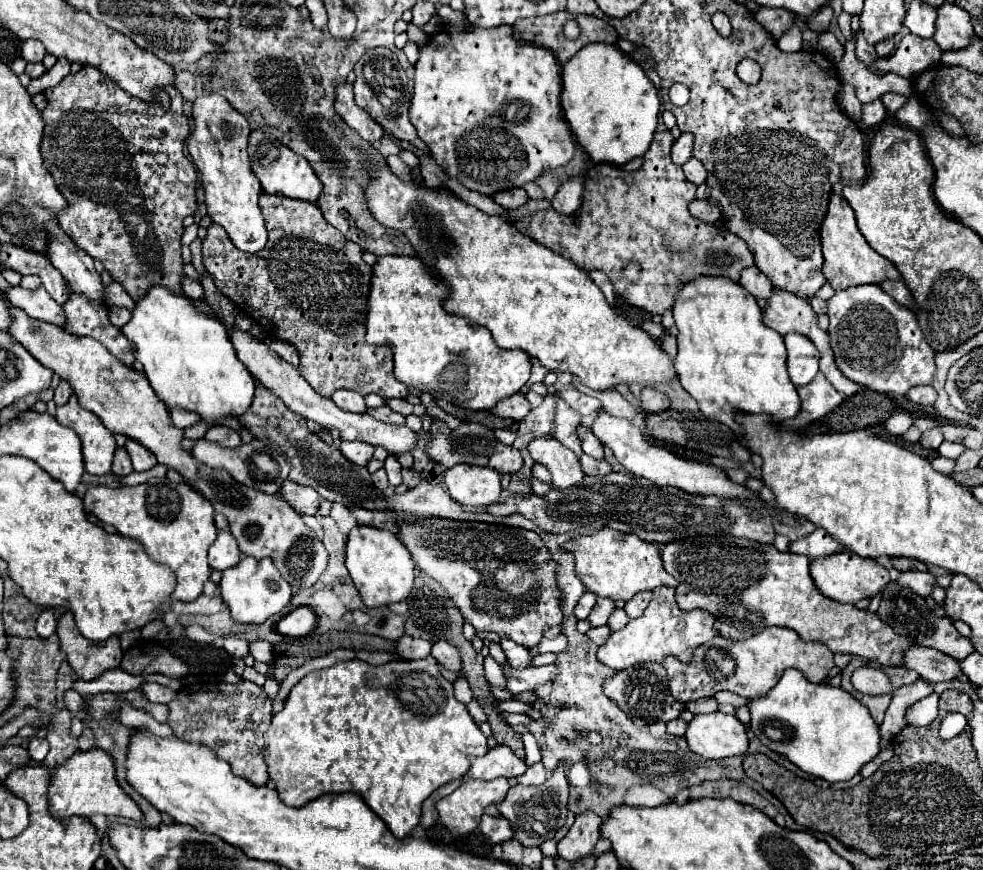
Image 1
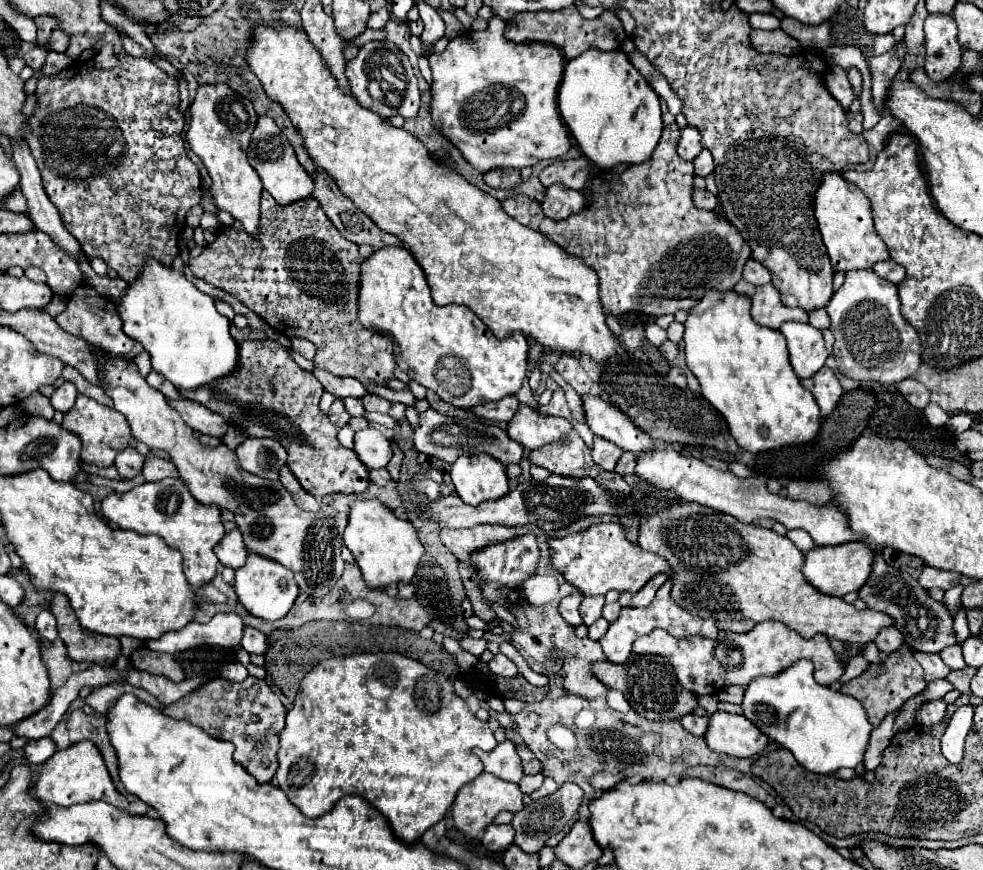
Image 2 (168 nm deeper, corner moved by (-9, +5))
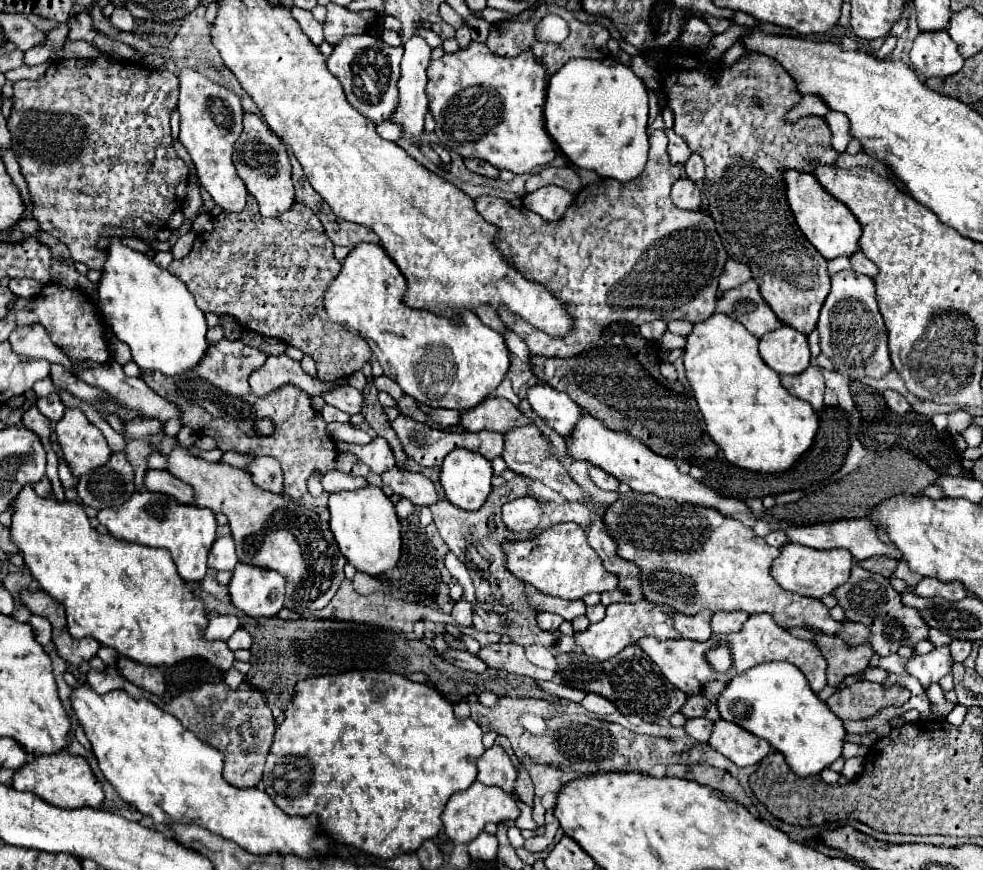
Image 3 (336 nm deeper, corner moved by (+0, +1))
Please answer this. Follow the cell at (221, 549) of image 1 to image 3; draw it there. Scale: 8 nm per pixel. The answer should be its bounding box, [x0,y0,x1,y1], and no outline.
[208,535,238,571]

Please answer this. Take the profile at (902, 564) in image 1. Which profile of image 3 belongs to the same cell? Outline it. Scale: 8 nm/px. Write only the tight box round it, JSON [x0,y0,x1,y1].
[860,555,896,577]

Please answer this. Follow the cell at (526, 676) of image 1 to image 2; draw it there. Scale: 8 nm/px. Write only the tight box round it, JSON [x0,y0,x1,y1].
[489,653,519,679]

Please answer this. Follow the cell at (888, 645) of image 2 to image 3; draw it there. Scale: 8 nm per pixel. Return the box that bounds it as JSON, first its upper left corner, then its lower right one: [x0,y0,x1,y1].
[838,621,870,645]

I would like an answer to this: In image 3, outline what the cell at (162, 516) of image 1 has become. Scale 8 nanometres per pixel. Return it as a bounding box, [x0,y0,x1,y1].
[98,491,216,583]

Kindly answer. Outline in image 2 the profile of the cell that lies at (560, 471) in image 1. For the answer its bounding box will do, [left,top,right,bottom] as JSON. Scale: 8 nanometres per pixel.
[509,405,573,449]

